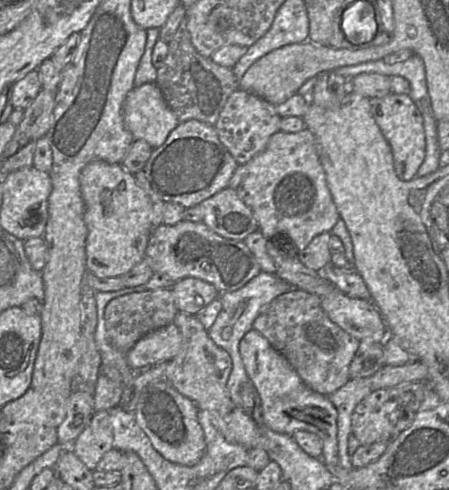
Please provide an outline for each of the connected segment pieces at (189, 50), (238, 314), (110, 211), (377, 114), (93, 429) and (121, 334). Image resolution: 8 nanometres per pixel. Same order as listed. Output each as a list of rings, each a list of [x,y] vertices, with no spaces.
[[[185,16],[168,43],[168,55],[162,66],[157,68],[155,83],[179,123],[193,119],[214,125],[230,94],[240,89],[239,81],[232,68],[218,65],[210,57],[198,53],[191,42],[187,23],[188,18]]]
[[[260,271],[257,276],[252,278],[242,288],[233,292],[220,293],[218,296],[222,304],[222,309],[213,325],[207,329],[207,332],[211,340],[218,347],[225,350],[231,357],[232,370],[229,374],[226,388],[231,400],[239,407],[241,407],[239,390],[241,386],[247,386],[247,382],[250,381],[239,352],[239,343],[243,336],[253,329],[253,322],[261,307],[291,289],[293,289],[293,287],[288,282],[281,279],[276,273]]]
[[[94,160],[85,165],[80,173],[80,189],[88,231],[85,243],[88,273],[99,278],[116,278],[129,272],[145,259],[154,228],[152,198],[137,185],[133,174],[121,164],[110,164],[102,160]]]
[[[389,93],[382,97],[369,99],[371,113],[392,149],[396,175],[402,180],[415,178],[424,161],[426,151],[422,114],[408,94]]]
[[[95,411],[93,416],[73,444],[74,454],[91,471],[103,455],[113,448],[113,428],[109,412]]]
[[[163,288],[134,292],[110,300],[104,309],[104,320],[110,345],[127,353],[143,336],[173,322],[178,313],[172,290]]]

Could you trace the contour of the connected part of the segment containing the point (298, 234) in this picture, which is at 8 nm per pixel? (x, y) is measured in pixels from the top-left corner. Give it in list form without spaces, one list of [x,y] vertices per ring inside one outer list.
[[[307,128],[296,133],[278,131],[273,134],[264,151],[247,163],[238,165],[228,187],[235,190],[252,211],[258,231],[266,239],[290,239],[298,251],[304,250],[316,235],[331,232],[340,219],[318,156],[315,138]]]

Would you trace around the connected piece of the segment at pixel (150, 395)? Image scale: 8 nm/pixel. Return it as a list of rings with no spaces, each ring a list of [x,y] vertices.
[[[167,382],[150,384],[143,389],[133,411],[141,429],[153,447],[167,460],[185,466],[195,465],[203,456],[206,441],[194,403]]]

